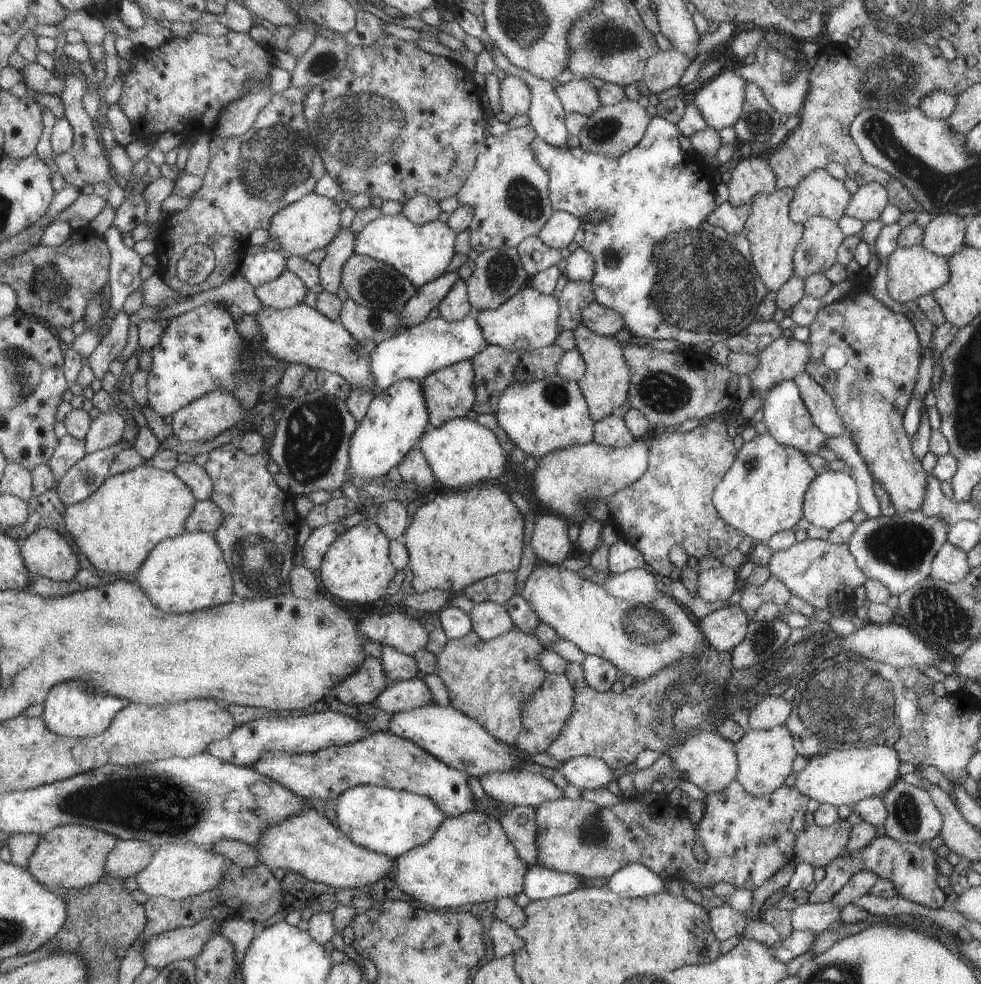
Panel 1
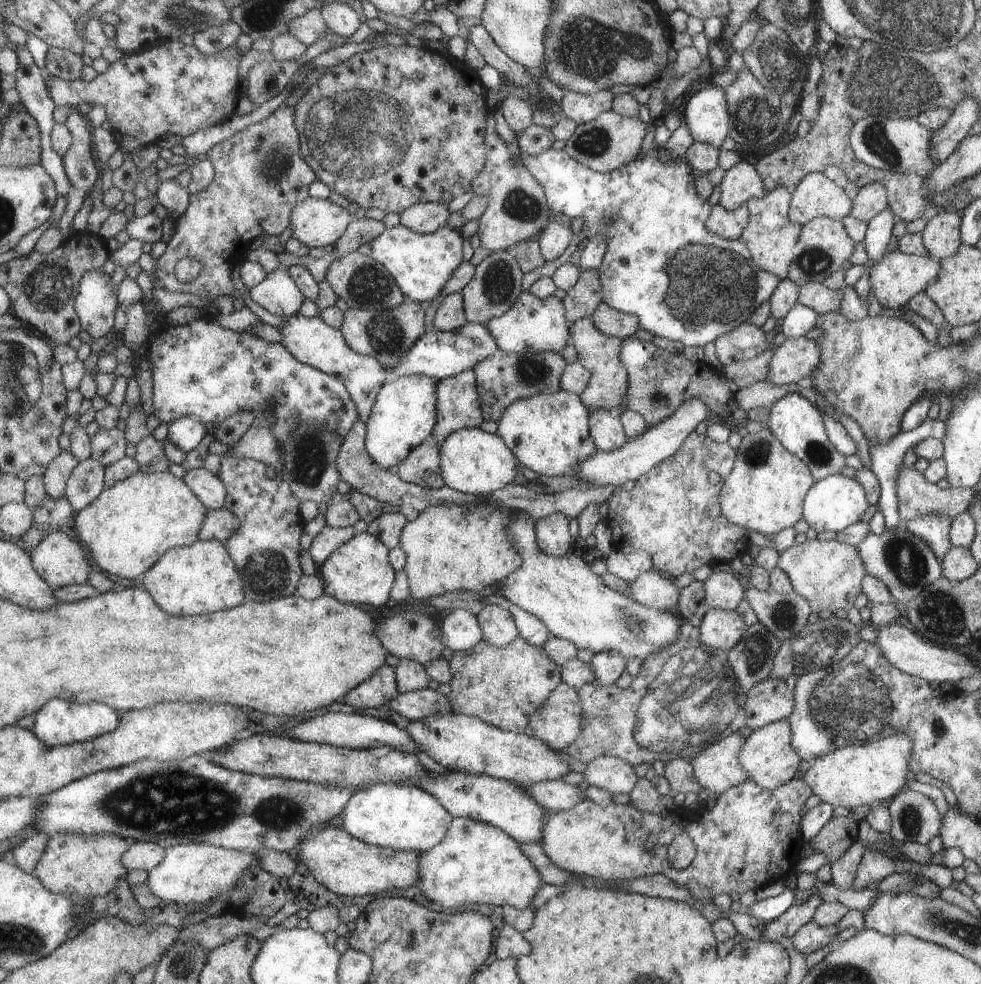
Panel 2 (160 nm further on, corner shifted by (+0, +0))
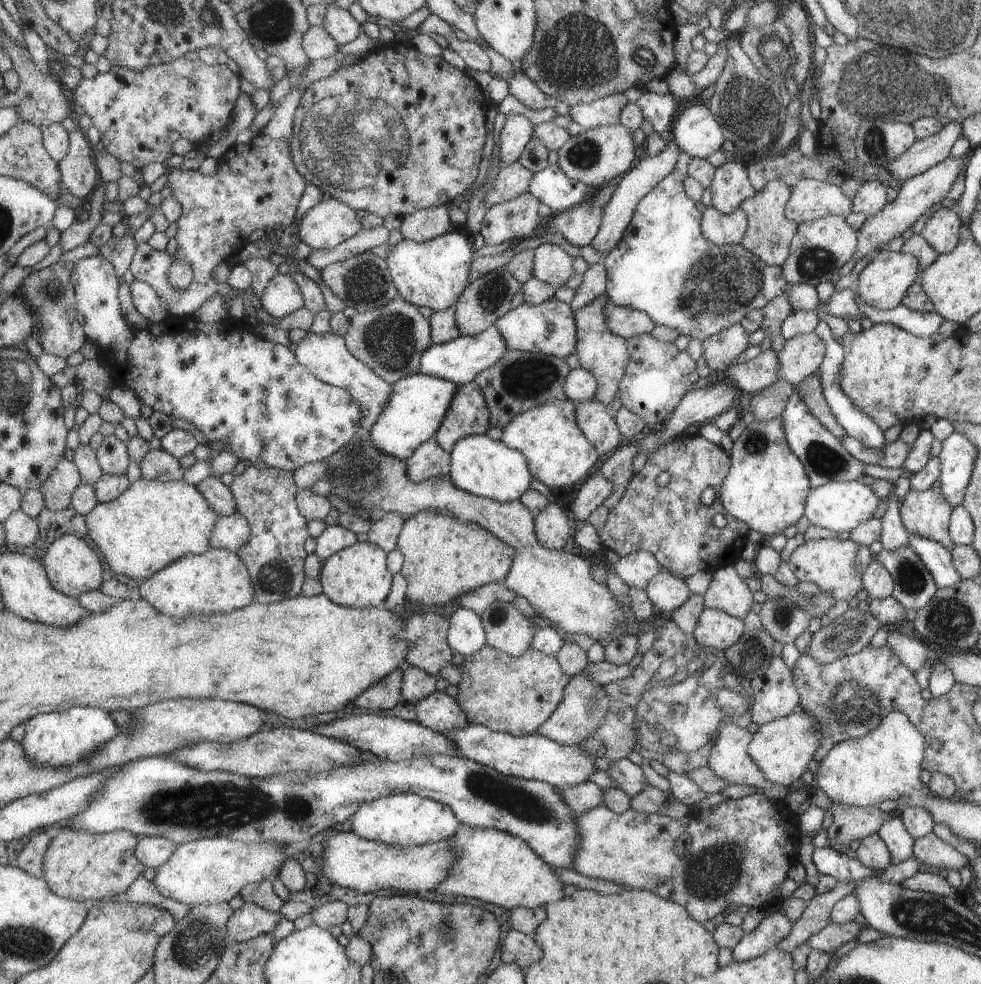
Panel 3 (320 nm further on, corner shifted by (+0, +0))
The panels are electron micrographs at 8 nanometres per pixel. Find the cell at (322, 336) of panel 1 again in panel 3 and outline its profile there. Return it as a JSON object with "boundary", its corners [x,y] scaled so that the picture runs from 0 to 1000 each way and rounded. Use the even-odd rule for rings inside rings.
{"boundary":[[[315,335],[311,345],[303,350],[301,358],[307,370],[311,371],[331,390],[355,396],[359,405],[367,414],[368,437],[375,439],[386,425],[388,418],[391,417],[392,410],[396,409],[396,402],[400,400],[400,391],[385,383],[375,371],[371,371],[367,366],[364,366],[355,357],[355,353],[351,349],[351,342],[340,340],[337,337],[324,340]]]}

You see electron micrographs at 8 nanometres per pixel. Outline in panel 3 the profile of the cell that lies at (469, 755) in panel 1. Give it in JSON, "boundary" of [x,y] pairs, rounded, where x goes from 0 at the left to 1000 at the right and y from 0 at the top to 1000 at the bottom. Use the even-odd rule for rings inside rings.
{"boundary":[[[477,736],[474,740],[456,744],[458,752],[465,757],[469,768],[483,772],[488,776],[506,782],[508,786],[543,792],[563,798],[565,801],[586,799],[599,794],[600,787],[607,783],[604,769],[589,757],[571,757],[548,744],[524,749],[519,745],[510,745],[492,737]]]}

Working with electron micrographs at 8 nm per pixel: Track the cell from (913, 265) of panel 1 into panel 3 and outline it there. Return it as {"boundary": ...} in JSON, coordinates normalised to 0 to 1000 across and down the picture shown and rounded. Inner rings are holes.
{"boundary":[[[902,254],[896,256],[876,275],[873,284],[873,299],[888,313],[897,316],[909,314],[917,309],[917,305],[923,301],[927,291],[931,287],[936,287],[937,265],[934,260],[927,257],[918,257]]]}

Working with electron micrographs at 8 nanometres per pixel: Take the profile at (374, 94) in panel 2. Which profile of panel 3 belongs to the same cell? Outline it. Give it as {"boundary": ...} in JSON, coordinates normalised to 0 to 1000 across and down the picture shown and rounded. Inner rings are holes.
{"boundary":[[[407,39],[399,45],[383,47],[378,53],[370,55],[357,66],[346,68],[339,76],[315,87],[302,112],[300,133],[295,145],[298,162],[304,174],[317,188],[324,189],[328,196],[335,195],[337,201],[343,201],[345,204],[357,207],[361,212],[371,213],[373,216],[380,216],[388,222],[397,217],[410,222],[435,209],[454,208],[454,205],[462,203],[466,197],[474,195],[486,181],[490,150],[494,144],[494,108],[492,108],[494,100],[488,86],[479,77],[474,79],[474,72],[466,71],[466,68],[445,57],[433,57],[417,43]]]}

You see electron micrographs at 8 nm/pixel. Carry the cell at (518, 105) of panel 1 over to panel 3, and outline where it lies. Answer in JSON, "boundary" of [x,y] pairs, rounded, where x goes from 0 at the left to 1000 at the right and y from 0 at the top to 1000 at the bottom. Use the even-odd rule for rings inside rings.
{"boundary":[[[519,115],[509,136],[508,162],[511,169],[523,167],[533,154],[533,149],[542,139],[542,126],[531,117]]]}

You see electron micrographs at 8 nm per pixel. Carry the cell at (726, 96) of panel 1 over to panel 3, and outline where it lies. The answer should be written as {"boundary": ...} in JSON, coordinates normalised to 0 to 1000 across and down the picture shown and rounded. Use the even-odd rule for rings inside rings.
{"boundary":[[[708,101],[686,126],[686,143],[703,160],[719,162],[737,146],[738,136],[727,114]]]}

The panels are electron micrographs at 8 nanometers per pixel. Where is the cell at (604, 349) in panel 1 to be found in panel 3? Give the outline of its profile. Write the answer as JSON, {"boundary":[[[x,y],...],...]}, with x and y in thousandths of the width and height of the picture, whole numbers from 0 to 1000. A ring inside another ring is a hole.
{"boundary":[[[617,299],[611,300],[587,315],[588,350],[585,357],[591,372],[599,376],[609,387],[604,405],[617,413],[629,400],[631,388],[636,382],[635,374],[640,370],[639,346],[620,333],[619,322],[616,320],[616,309],[619,307]]]}

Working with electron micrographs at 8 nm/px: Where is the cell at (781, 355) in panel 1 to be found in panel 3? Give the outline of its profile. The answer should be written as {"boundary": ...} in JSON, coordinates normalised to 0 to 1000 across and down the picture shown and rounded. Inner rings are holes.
{"boundary":[[[829,336],[799,346],[798,353],[791,360],[793,384],[809,392],[819,384],[827,382],[833,378],[840,356],[839,346]]]}

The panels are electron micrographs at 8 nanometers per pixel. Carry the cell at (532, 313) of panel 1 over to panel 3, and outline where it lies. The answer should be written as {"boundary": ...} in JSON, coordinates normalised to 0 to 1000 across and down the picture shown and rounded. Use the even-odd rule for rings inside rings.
{"boundary":[[[565,301],[548,310],[540,310],[533,306],[510,321],[504,330],[509,334],[510,340],[514,342],[517,356],[554,359],[558,362],[576,365],[586,357],[587,352],[582,314],[578,308],[567,305]]]}

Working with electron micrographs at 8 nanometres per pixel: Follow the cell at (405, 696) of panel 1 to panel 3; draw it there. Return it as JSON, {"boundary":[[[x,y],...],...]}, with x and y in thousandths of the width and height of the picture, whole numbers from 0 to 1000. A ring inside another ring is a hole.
{"boundary":[[[442,701],[439,706],[425,712],[422,721],[426,735],[440,741],[441,744],[456,746],[478,736],[473,721],[452,702]]]}

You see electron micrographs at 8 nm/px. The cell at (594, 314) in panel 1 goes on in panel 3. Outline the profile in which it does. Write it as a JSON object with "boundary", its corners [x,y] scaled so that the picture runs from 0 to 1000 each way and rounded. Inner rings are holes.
{"boundary":[[[623,306],[616,309],[616,320],[619,322],[620,333],[638,346],[645,340],[660,339],[667,332],[661,318]]]}

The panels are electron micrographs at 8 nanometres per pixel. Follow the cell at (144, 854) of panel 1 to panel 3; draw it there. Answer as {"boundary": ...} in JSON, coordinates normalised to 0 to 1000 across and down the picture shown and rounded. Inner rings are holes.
{"boundary":[[[167,850],[145,851],[139,862],[139,869],[149,881],[159,884],[165,878],[172,876],[181,860],[177,854]]]}

